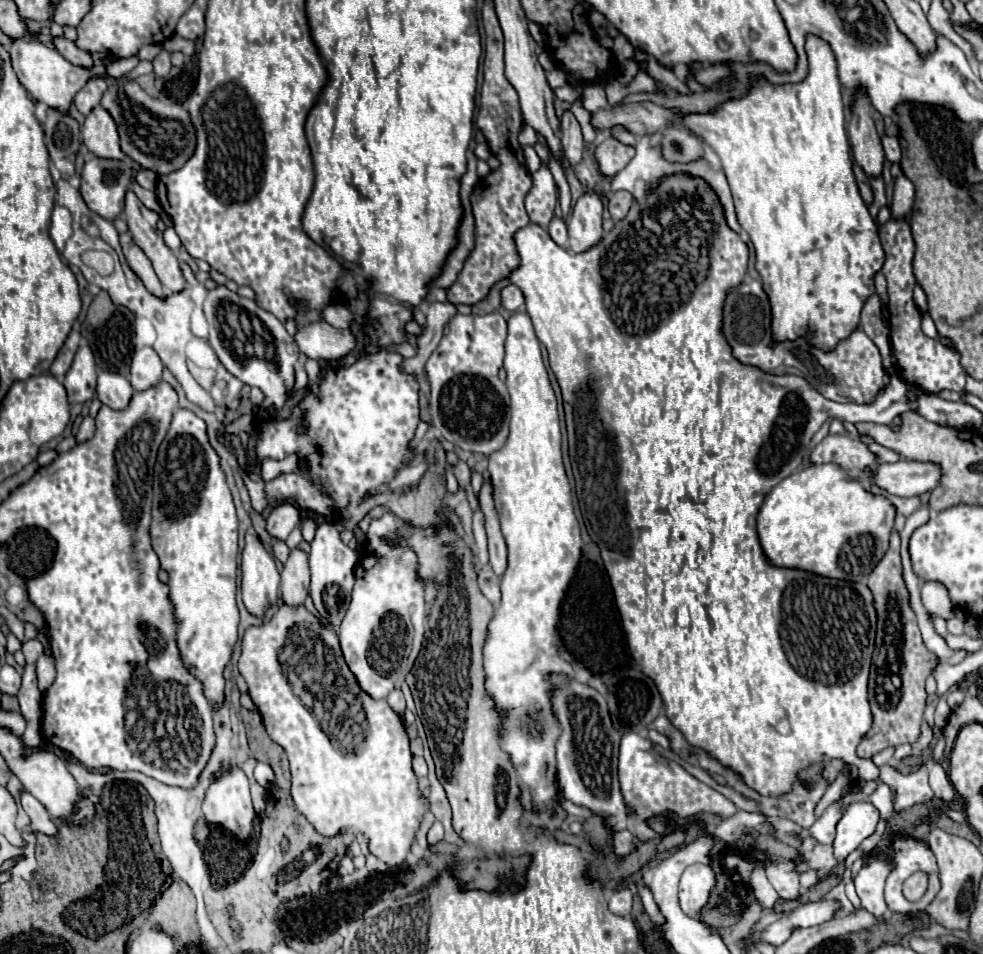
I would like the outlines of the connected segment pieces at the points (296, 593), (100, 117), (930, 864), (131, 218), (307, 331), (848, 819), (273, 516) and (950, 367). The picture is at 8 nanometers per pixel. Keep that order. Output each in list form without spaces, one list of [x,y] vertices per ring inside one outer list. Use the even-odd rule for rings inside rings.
[[[292,548],[280,574],[282,574],[280,592],[284,602],[290,606],[304,604],[308,596],[308,580],[310,580],[308,554],[300,548]]]
[[[96,106],[84,122],[84,146],[100,158],[116,158],[122,160],[124,154],[120,150],[118,132],[112,116],[102,108]]]
[[[894,834],[892,836],[892,854],[890,854],[890,862],[892,862],[892,870],[886,878],[886,904],[888,904],[888,910],[890,912],[918,912],[918,910],[924,910],[938,894],[940,890],[940,880],[938,880],[938,866],[936,866],[936,858],[934,858],[934,852],[928,848],[926,842],[918,840],[918,838],[912,838],[912,836],[906,836],[906,834]],[[918,870],[924,870],[930,874],[930,882],[928,882],[928,892],[916,900],[916,902],[910,902],[904,898],[902,894],[902,884],[906,878],[910,878],[914,872]]]
[[[128,192],[124,216],[126,216],[126,222],[128,222],[134,242],[150,258],[164,288],[172,290],[168,294],[182,292],[186,288],[186,280],[182,276],[182,270],[180,270],[180,264],[178,264],[174,252],[164,244],[162,234],[158,234],[158,228],[156,228],[158,214],[144,208],[134,192]]]
[[[328,322],[308,324],[294,336],[300,350],[318,362],[338,362],[350,354],[358,340],[350,330],[338,330]]]
[[[852,802],[842,812],[836,824],[836,836],[832,842],[834,858],[842,862],[864,838],[868,838],[880,820],[880,814],[870,802]]]
[[[282,502],[278,506],[272,508],[268,520],[266,520],[266,528],[270,532],[270,536],[278,538],[278,540],[286,540],[286,536],[292,532],[294,526],[298,526],[302,520],[302,512],[294,502]]]
[[[890,220],[880,226],[880,240],[884,248],[884,264],[882,272],[888,282],[888,312],[890,312],[890,344],[896,356],[898,376],[906,384],[914,384],[926,394],[938,394],[940,390],[962,392],[964,390],[964,370],[960,366],[960,354],[954,348],[944,348],[938,340],[924,336],[920,330],[920,312],[912,300],[912,290],[916,286],[916,278],[912,272],[912,256],[914,256],[914,240],[908,222]]]

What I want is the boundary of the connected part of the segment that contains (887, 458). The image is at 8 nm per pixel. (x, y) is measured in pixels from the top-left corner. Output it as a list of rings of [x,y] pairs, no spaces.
[[[860,436],[860,442],[864,442],[868,446],[868,450],[876,456],[878,464],[886,464],[886,462],[898,462],[900,456],[896,452],[892,452],[890,448],[884,448],[880,444],[876,444],[876,440],[872,440],[870,436]]]

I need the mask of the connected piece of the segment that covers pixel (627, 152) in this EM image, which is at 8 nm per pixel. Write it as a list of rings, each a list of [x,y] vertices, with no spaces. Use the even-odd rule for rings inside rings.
[[[604,140],[594,150],[598,172],[606,178],[606,182],[612,182],[614,174],[618,174],[632,158],[634,158],[634,148],[620,144],[616,140]]]

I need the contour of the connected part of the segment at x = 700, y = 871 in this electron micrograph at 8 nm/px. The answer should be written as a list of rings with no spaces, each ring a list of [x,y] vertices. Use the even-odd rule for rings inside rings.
[[[692,864],[680,878],[678,900],[684,914],[698,918],[702,906],[706,906],[708,894],[714,888],[714,872],[704,864]]]

